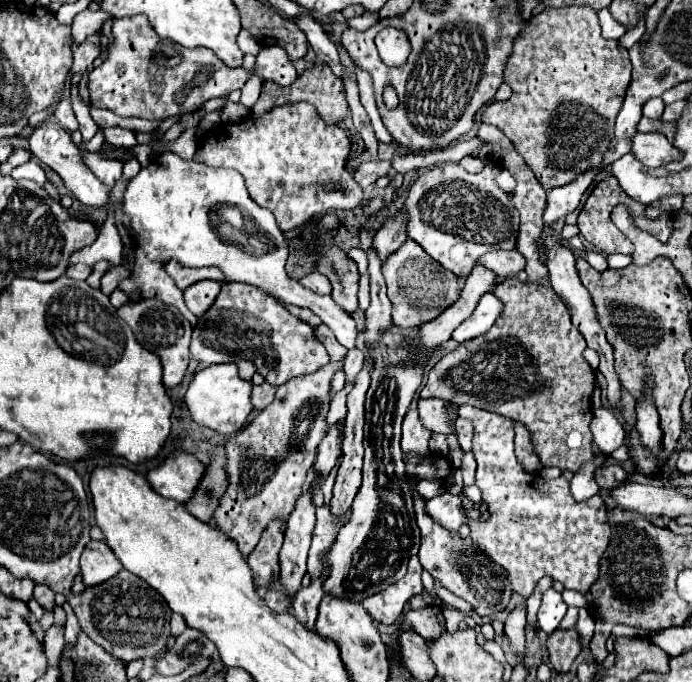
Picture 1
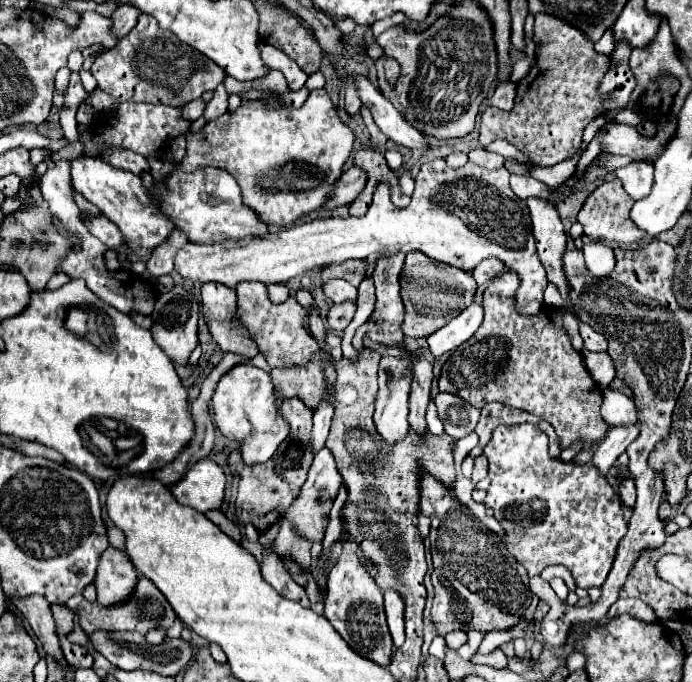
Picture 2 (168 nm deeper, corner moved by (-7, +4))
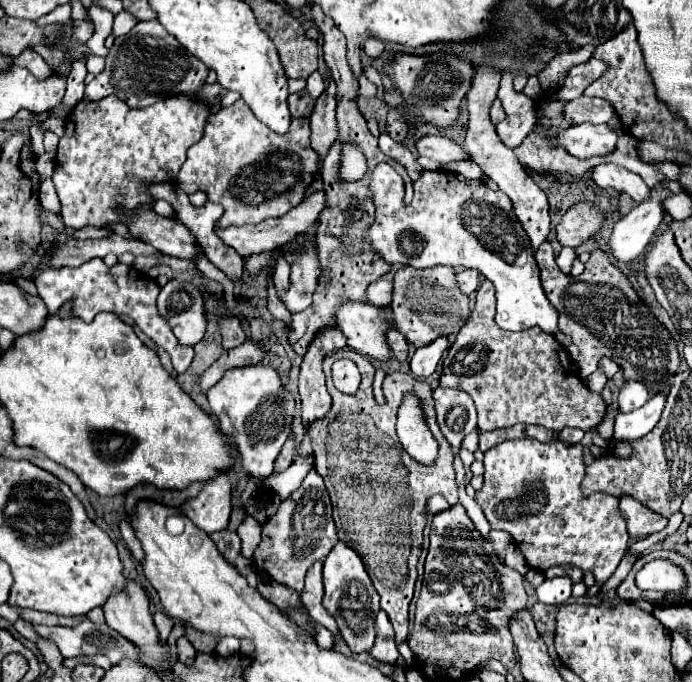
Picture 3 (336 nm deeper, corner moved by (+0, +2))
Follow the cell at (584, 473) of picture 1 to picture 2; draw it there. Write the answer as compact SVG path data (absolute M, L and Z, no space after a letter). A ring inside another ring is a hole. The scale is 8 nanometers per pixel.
M638 423L630 425L630 427L612 427L606 437L600 441L598 449L592 455L592 465L606 475L608 469L614 465L614 461L618 459L618 455L636 439L638 435Z

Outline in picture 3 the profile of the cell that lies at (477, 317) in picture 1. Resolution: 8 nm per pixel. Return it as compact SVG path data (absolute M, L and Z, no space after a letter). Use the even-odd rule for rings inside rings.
M439 337L437 341L433 341L431 345L425 345L421 349L417 349L411 357L411 373L415 377L427 377L437 369L437 363L441 359L441 353L447 349L447 337Z

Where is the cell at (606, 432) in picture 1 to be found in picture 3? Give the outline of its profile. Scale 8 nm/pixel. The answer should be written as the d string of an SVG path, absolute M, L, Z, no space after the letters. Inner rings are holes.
M627 381L619 391L619 399L617 399L619 409L623 413L639 409L647 401L649 401L649 389L641 381Z

